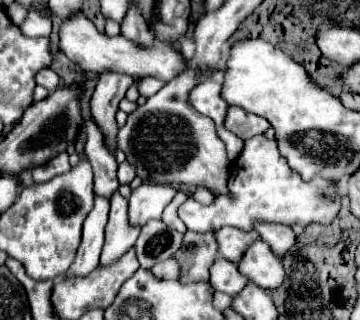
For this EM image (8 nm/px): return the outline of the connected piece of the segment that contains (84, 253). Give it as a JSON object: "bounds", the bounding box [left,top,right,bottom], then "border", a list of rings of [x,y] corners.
{"bounds":[66,196,110,276],"border":[[[94,196],[94,208],[84,220],[82,242],[66,276],[86,276],[98,266],[100,250],[104,244],[104,226],[108,220],[108,210],[110,202],[102,196]]]}

